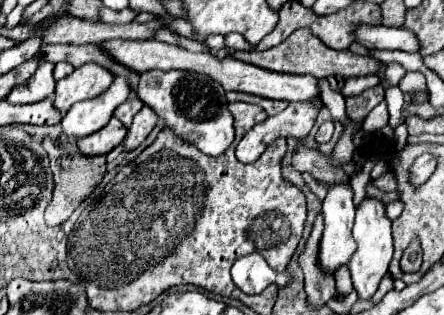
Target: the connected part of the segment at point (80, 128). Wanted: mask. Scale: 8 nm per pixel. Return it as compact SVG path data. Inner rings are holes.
M116 77L108 91L104 91L96 101L80 101L80 105L74 105L60 121L64 135L82 139L90 133L100 131L112 117L114 109L124 103L130 97L128 81L122 77Z

